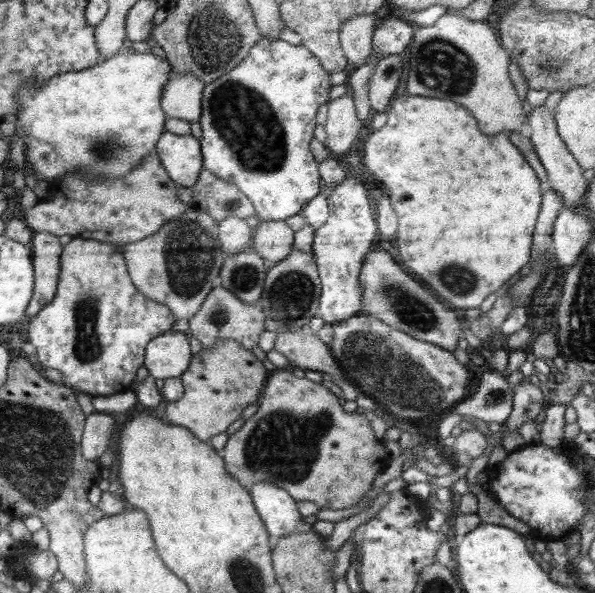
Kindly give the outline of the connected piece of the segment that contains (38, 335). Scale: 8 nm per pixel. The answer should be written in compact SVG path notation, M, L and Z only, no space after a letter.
M75 238L63 246L63 251L59 257L59 281L57 281L57 291L55 298L51 304L47 304L41 308L41 311L35 314L34 318L29 319L27 325L26 337L27 341L35 347L34 362L37 367L42 370L44 368L57 369L62 375L62 384L69 386L73 391L81 391L91 395L93 398L102 395L111 395L119 392L126 392L132 390L133 380L137 377L137 369L144 365L144 355L147 342L151 339L170 331L173 327L175 319L171 315L171 311L167 307L147 300L143 295L139 294L137 287L135 287L131 277L128 275L127 265L120 252L119 247L97 241L96 239Z

